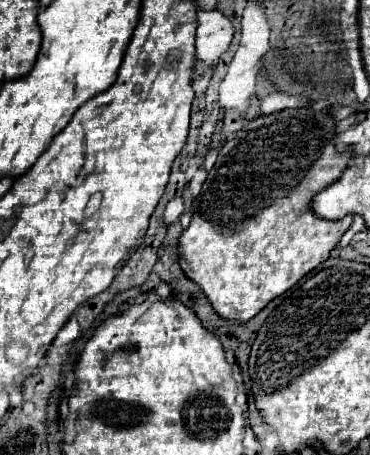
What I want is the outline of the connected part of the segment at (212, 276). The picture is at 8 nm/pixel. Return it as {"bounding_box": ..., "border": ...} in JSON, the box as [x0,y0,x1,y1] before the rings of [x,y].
{"bounding_box":[179,108,353,322],"border":[[[299,108],[299,110],[281,110],[277,114],[269,114],[269,116],[259,116],[259,118],[253,118],[249,120],[243,130],[235,132],[235,136],[231,140],[227,140],[227,144],[223,144],[221,152],[219,152],[219,158],[213,166],[213,170],[209,172],[207,180],[203,182],[203,188],[201,188],[201,194],[193,200],[193,220],[189,224],[189,228],[179,236],[179,264],[185,272],[185,276],[189,280],[193,280],[201,290],[203,294],[207,296],[207,300],[211,302],[213,310],[217,310],[217,314],[225,320],[235,320],[235,322],[247,322],[251,320],[255,314],[259,314],[273,298],[281,296],[283,292],[287,292],[291,286],[295,286],[303,276],[307,276],[311,270],[315,270],[321,262],[325,262],[331,254],[331,250],[337,246],[339,238],[343,236],[343,232],[351,226],[353,222],[353,216],[345,216],[343,220],[339,222],[329,222],[329,220],[321,220],[317,218],[311,208],[309,208],[309,202],[311,198],[323,190],[325,186],[333,184],[341,174],[343,170],[347,168],[347,162],[349,162],[349,156],[347,154],[339,154],[333,146],[333,138],[335,138],[335,120],[329,118],[329,112],[327,110],[321,110],[321,112],[315,112],[313,108]]]}

